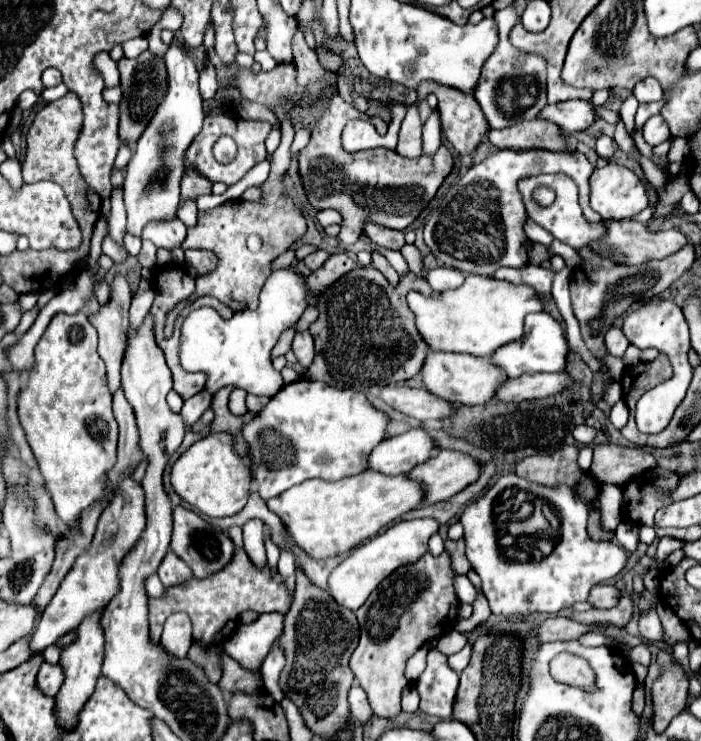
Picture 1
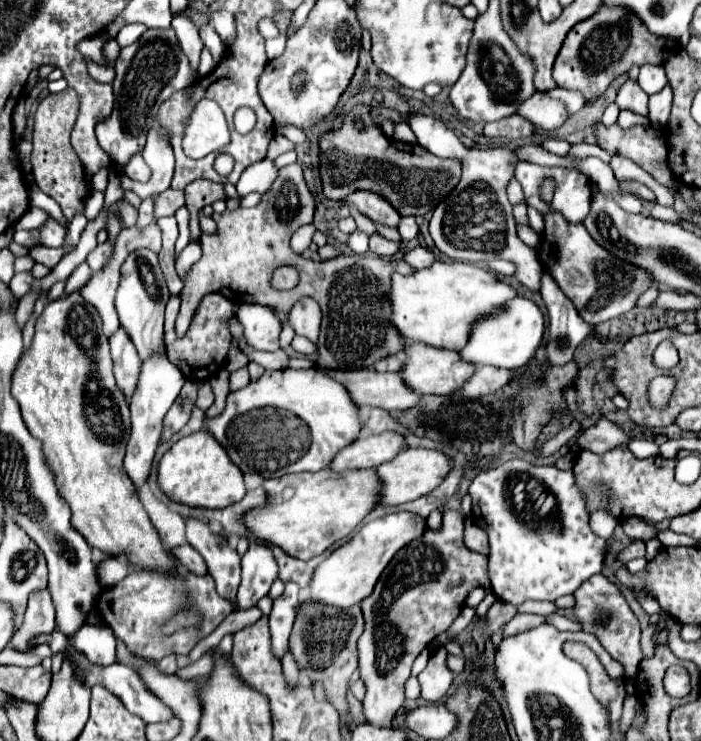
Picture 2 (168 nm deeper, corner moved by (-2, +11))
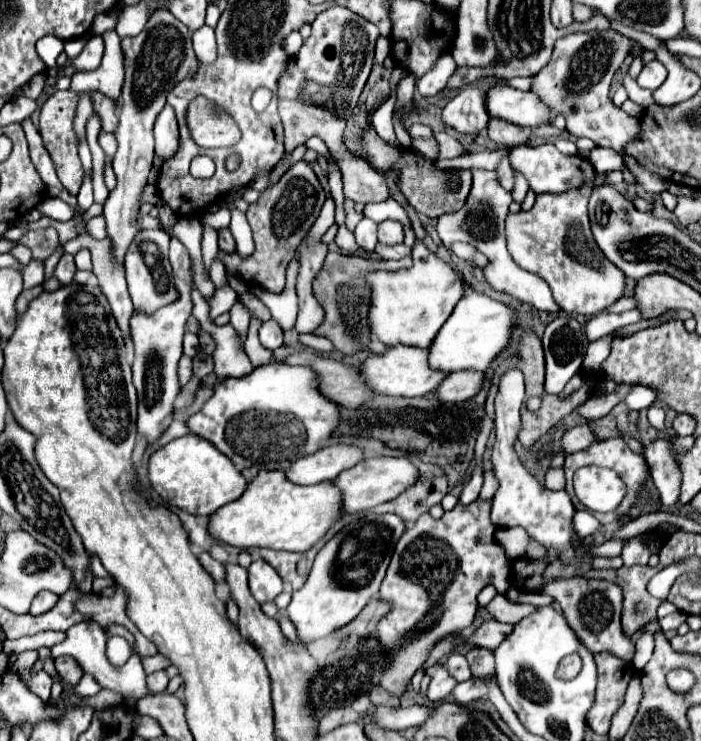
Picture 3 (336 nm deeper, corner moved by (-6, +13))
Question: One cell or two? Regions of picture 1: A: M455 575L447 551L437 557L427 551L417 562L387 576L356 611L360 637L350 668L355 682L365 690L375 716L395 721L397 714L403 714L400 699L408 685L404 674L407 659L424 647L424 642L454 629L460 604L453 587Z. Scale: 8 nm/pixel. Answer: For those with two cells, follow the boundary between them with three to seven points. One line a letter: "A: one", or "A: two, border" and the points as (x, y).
A: one

